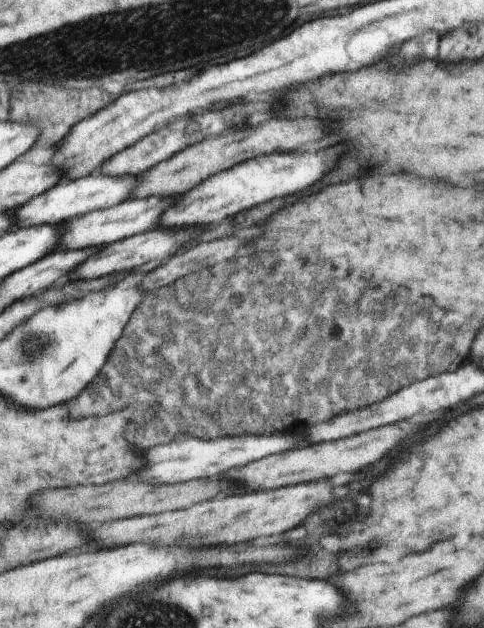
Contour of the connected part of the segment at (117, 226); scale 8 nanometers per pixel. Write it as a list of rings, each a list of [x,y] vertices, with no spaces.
[[[136,199],[125,200],[119,205],[103,209],[103,211],[92,211],[79,217],[67,220],[62,227],[62,240],[54,249],[55,252],[66,252],[73,250],[85,250],[89,248],[104,248],[119,240],[128,237],[154,231],[158,227],[158,219],[162,213],[173,203],[173,199]]]

